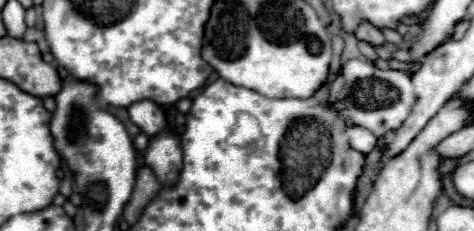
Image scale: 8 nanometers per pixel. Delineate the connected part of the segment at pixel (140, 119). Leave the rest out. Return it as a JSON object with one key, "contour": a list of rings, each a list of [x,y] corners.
{"contour":[[[139,100],[135,104],[129,106],[129,116],[131,120],[151,138],[157,136],[159,132],[163,132],[163,128],[167,128],[167,118],[161,112],[161,108],[151,102],[151,100]]]}

